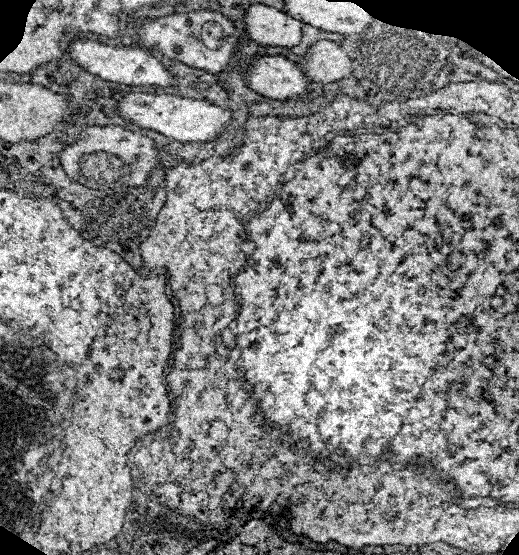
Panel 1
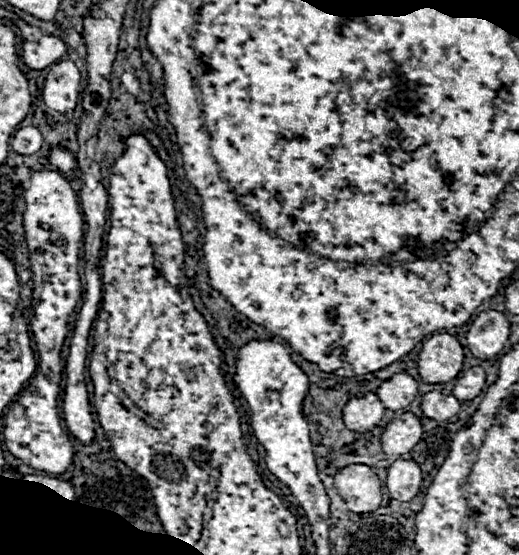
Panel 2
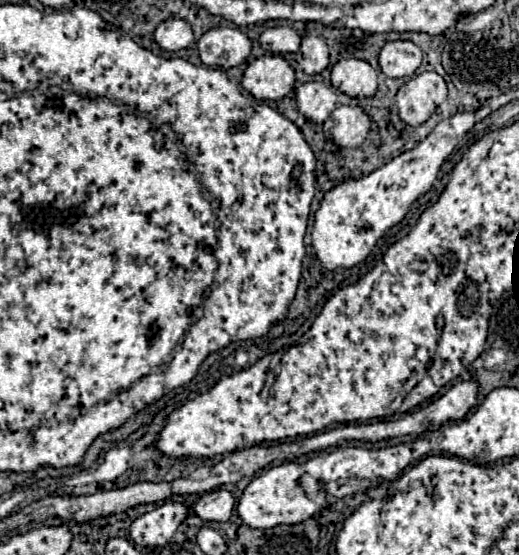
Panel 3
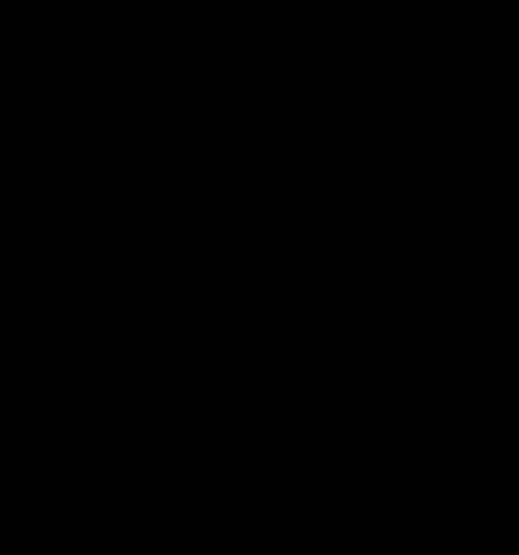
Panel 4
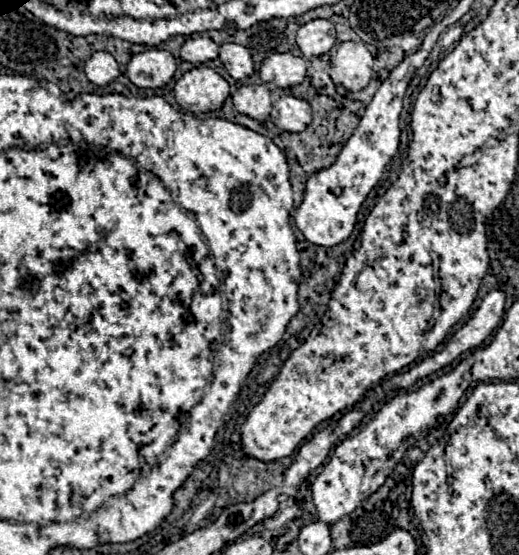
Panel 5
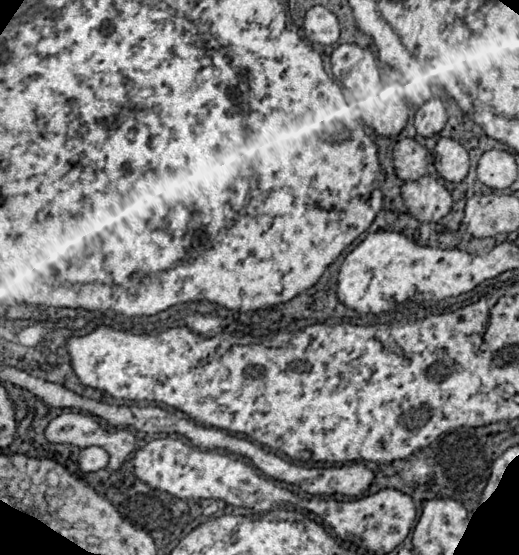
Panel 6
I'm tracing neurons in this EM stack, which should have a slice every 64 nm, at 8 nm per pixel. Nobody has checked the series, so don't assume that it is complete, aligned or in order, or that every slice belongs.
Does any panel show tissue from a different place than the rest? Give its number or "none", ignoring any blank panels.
1

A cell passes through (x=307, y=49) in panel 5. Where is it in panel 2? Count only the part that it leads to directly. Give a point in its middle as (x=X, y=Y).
(x=404, y=478)

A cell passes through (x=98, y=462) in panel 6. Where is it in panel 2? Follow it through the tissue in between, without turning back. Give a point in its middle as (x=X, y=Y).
(x=27, y=141)

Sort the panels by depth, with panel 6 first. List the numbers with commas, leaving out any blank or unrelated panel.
6, 3, 2, 5

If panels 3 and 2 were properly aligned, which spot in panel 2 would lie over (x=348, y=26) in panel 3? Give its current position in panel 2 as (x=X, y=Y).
(x=454, y=445)

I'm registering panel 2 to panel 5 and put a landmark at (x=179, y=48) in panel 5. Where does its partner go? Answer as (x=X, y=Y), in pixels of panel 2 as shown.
(x=485, y=370)

